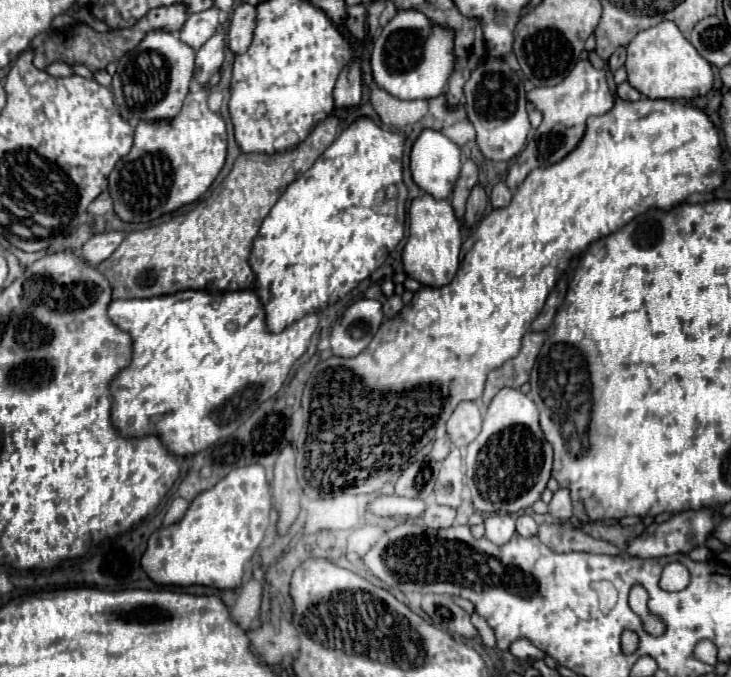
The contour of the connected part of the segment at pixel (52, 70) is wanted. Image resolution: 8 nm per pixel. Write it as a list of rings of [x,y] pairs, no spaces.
[[[52,63],[46,71],[48,71],[50,75],[54,75],[54,77],[70,77],[70,75],[74,75],[72,67],[66,65],[66,63]]]

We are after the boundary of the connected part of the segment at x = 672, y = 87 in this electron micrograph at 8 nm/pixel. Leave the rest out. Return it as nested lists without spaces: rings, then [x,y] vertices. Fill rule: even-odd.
[[[662,21],[656,27],[640,31],[628,45],[626,59],[628,83],[648,99],[692,99],[702,97],[712,89],[714,73],[710,63],[694,49],[672,21]]]

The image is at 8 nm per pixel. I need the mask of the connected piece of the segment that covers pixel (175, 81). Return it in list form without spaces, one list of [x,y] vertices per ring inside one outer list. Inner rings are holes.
[[[148,33],[134,51],[126,53],[116,63],[118,69],[112,77],[112,93],[122,119],[126,119],[132,127],[140,121],[158,123],[174,119],[182,109],[184,97],[188,95],[188,87],[194,75],[194,59],[196,51],[182,43],[178,33]]]

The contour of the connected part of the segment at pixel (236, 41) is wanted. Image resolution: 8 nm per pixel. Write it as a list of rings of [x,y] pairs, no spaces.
[[[242,3],[234,9],[228,23],[228,47],[232,53],[240,55],[248,51],[252,43],[254,23],[256,23],[256,7],[252,7],[250,3]]]

